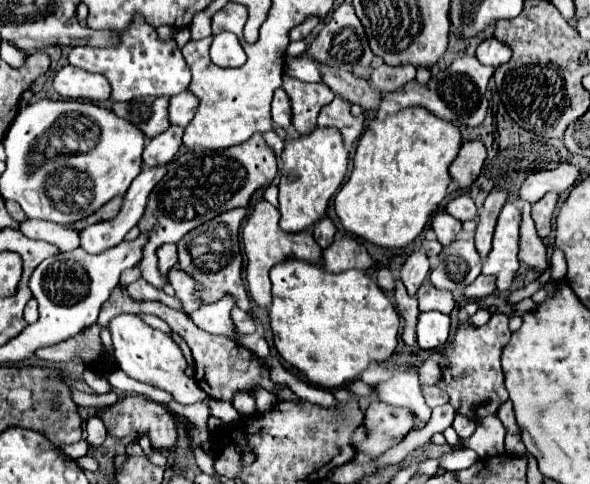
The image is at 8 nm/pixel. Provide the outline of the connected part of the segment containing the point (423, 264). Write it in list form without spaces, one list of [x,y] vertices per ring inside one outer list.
[[[417,250],[405,260],[405,264],[401,268],[401,280],[403,280],[403,284],[411,296],[417,294],[427,272],[429,272],[429,258],[425,252]]]

